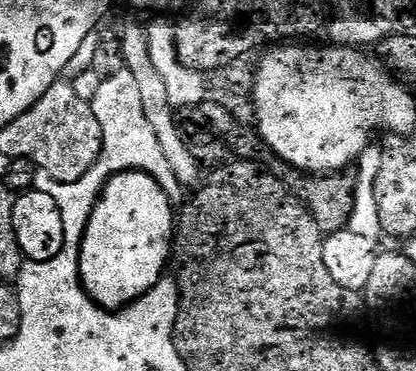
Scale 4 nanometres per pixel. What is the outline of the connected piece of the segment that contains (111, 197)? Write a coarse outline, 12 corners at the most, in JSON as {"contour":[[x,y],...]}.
{"contour":[[143,169],[106,180],[79,246],[104,311],[156,287],[177,211]]}

